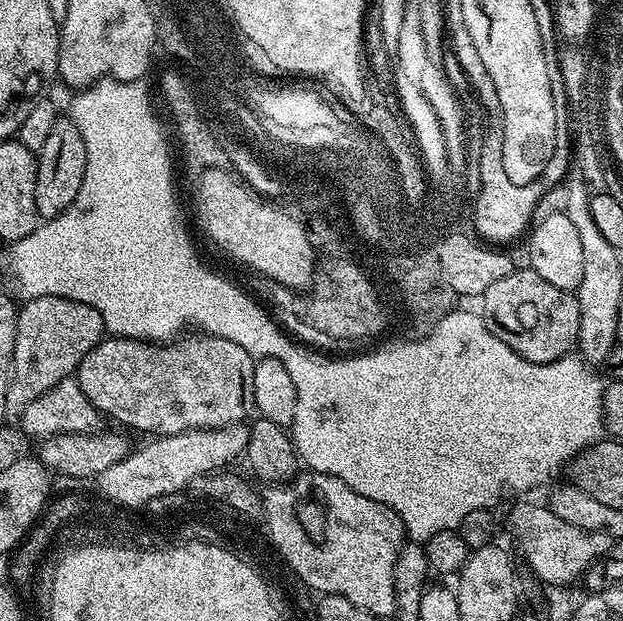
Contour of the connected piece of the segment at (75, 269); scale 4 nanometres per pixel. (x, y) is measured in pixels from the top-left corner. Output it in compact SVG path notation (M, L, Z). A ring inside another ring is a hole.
M104 77L88 85L86 89L78 90L71 101L69 116L71 121L81 131L81 139L85 139L85 179L81 183L81 191L77 191L77 199L69 203L69 207L61 215L44 220L38 226L39 237L47 237L47 295L57 295L77 303L85 303L93 307L101 315L103 328L108 334L116 337L136 337L138 341L152 343L166 343L178 336L188 327L211 333L214 337L224 337L249 351L253 358L275 357L285 365L285 371L295 373L293 387L297 387L297 411L295 421L289 426L291 440L295 442L295 452L302 464L312 473L324 473L341 479L357 495L365 495L365 499L373 499L385 507L392 509L400 519L406 536L415 543L425 543L437 531L446 529L458 530L459 524L469 511L478 508L491 509L494 501L506 491L511 489L535 489L538 485L546 483L550 477L559 473L559 468L566 466L571 458L576 457L583 449L594 445L604 436L603 427L603 387L604 382L589 368L586 361L575 355L568 355L557 359L548 365L534 365L521 355L517 355L497 335L485 327L482 316L475 313L457 313L450 311L444 314L430 330L428 337L420 341L416 339L403 339L398 342L396 349L380 353L374 350L371 356L360 361L343 362L342 364L327 365L326 362L312 361L307 353L299 353L299 347L288 344L280 338L279 333L272 329L270 318L272 314L261 304L253 303L252 298L235 285L230 285L223 277L210 273L199 262L191 241L187 238L187 229L179 222L179 209L177 204L177 185L171 182L171 153L167 150L167 141L163 138L163 129L155 118L155 109L151 106L151 97L143 86L142 80L117 81L114 77Z

